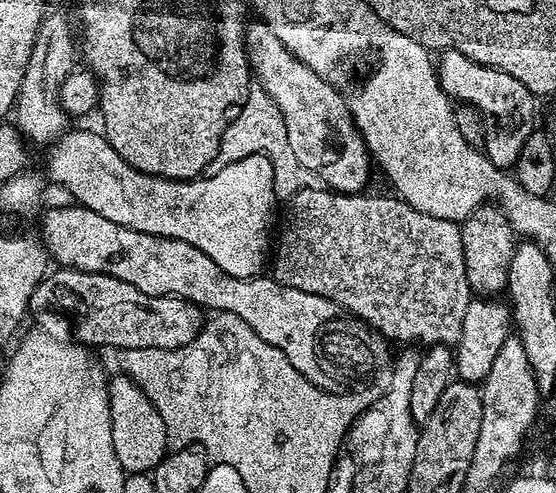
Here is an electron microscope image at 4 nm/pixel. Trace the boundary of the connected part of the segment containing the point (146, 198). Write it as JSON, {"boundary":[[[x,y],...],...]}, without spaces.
{"boundary":[[[68,129],[64,131],[58,141],[50,144],[46,148],[47,151],[47,175],[46,178],[53,183],[65,185],[65,189],[69,189],[72,200],[80,207],[88,207],[93,209],[93,213],[101,213],[101,217],[106,217],[108,221],[117,221],[117,225],[125,225],[125,229],[137,229],[137,233],[149,233],[150,235],[160,235],[161,237],[169,237],[177,241],[185,241],[189,245],[193,245],[197,249],[201,249],[201,253],[205,253],[205,257],[213,257],[213,261],[217,261],[217,265],[221,265],[221,269],[225,269],[225,273],[229,273],[233,277],[241,277],[242,279],[253,279],[260,274],[259,271],[269,259],[269,248],[273,243],[273,227],[271,231],[271,218],[275,215],[275,194],[277,188],[275,186],[275,164],[271,162],[268,155],[250,155],[249,157],[241,157],[241,161],[233,161],[218,168],[208,179],[206,177],[198,177],[194,179],[162,179],[156,175],[147,175],[143,171],[138,171],[133,165],[129,165],[117,153],[117,149],[113,149],[113,145],[109,145],[107,136],[95,131],[74,131]]]}

